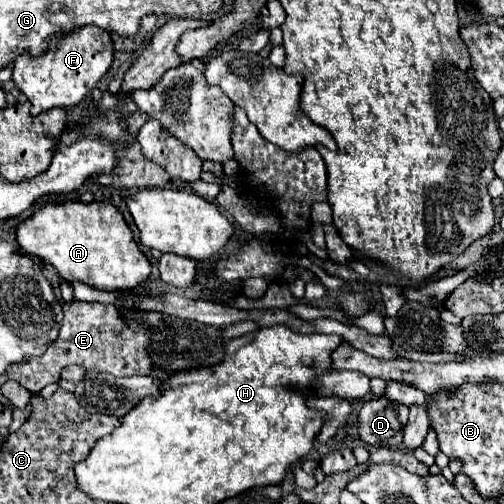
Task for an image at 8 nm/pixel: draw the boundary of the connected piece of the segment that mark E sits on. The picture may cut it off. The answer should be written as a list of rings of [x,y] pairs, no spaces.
[[[74,302],[64,304],[64,320],[60,336],[48,346],[42,356],[26,358],[18,364],[12,364],[6,370],[8,378],[24,386],[26,390],[40,392],[46,384],[60,380],[60,370],[70,364],[82,364],[86,370],[100,370],[112,376],[134,376],[152,374],[152,360],[148,356],[150,330],[144,324],[124,320],[116,306],[98,304],[98,302]]]

